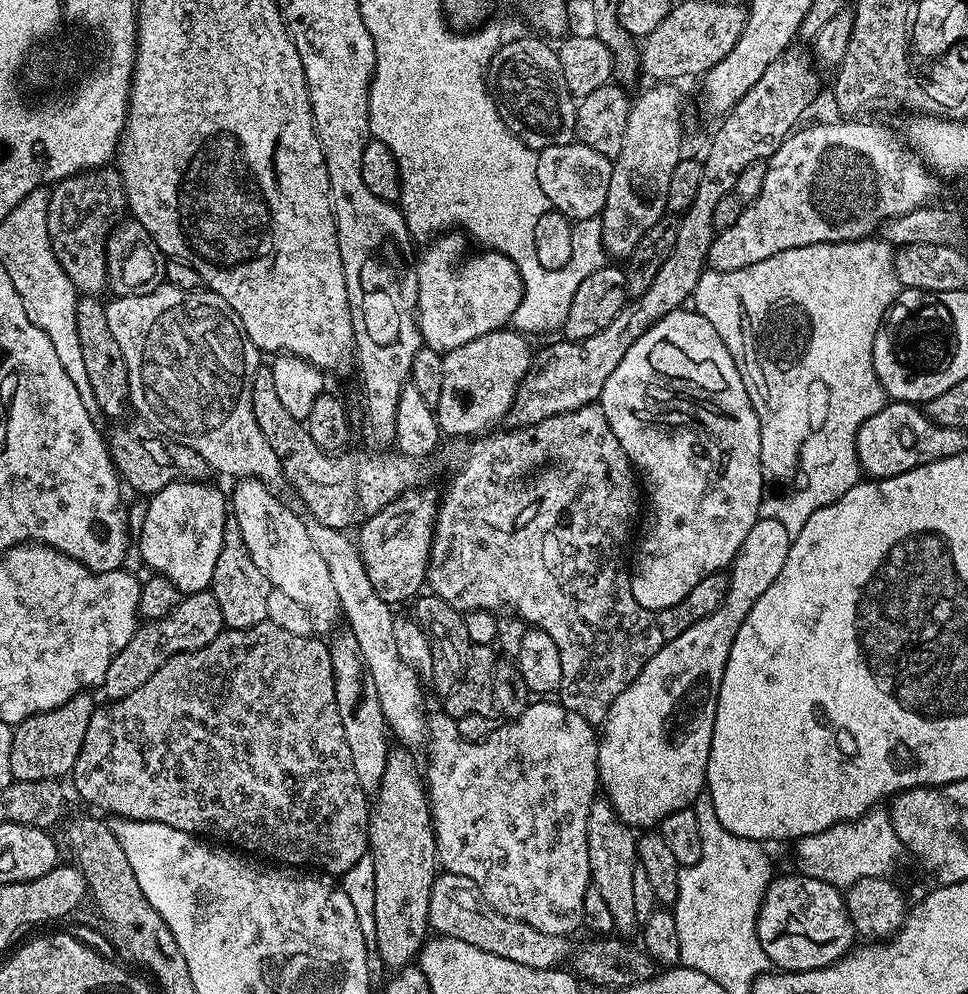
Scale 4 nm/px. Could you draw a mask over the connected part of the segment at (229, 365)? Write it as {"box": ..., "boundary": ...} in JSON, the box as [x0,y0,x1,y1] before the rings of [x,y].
{"box":[104,283,284,486],"boundary":[[[163,283],[155,288],[150,294],[138,294],[137,296],[118,296],[109,299],[104,305],[106,310],[106,323],[110,325],[110,330],[114,334],[114,339],[118,341],[118,346],[122,350],[122,358],[126,358],[126,374],[128,375],[128,398],[131,407],[136,408],[136,412],[141,416],[143,423],[147,425],[153,433],[163,434],[173,445],[181,444],[184,448],[189,448],[192,452],[197,452],[206,463],[212,468],[217,468],[220,472],[225,472],[231,478],[251,478],[261,480],[263,484],[276,486],[284,480],[284,471],[280,465],[278,454],[270,450],[270,442],[266,442],[265,431],[261,421],[254,414],[252,409],[254,397],[252,394],[252,383],[257,368],[262,364],[262,353],[259,348],[250,342],[238,314],[230,310],[230,306],[218,294],[207,290],[197,290],[187,292],[178,290],[173,284]]]}

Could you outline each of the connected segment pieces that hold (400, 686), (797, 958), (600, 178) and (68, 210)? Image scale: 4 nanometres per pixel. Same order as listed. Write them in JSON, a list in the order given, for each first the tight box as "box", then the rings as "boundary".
[{"box":[307,521,426,750],"boundary":[[[307,521],[310,542],[322,554],[326,561],[326,570],[330,570],[330,582],[334,582],[334,594],[338,594],[338,602],[343,619],[348,619],[347,629],[358,638],[358,648],[364,655],[364,666],[368,669],[368,677],[374,682],[378,692],[378,702],[382,702],[382,714],[384,722],[388,725],[388,731],[396,736],[403,747],[412,750],[415,744],[423,745],[426,740],[426,711],[424,712],[424,692],[420,689],[421,677],[398,654],[398,642],[394,638],[394,612],[393,609],[378,594],[374,594],[374,586],[370,586],[370,578],[366,574],[366,566],[360,557],[360,549],[357,541],[348,537],[347,531],[330,526],[322,526],[318,521]]]},{"box":[757,875,854,972],"boundary":[[[777,875],[757,912],[757,934],[766,958],[781,972],[829,968],[854,947],[854,929],[841,889],[818,878]]]},{"box":[538,142,613,220],"boundary":[[[579,142],[542,148],[538,152],[538,186],[542,186],[549,205],[569,220],[599,217],[604,210],[606,190],[610,190],[612,166],[613,161],[598,154],[598,150],[590,150],[590,146]]]},{"box":[48,166,127,296],"boundary":[[[116,166],[78,172],[75,176],[67,176],[65,180],[59,180],[56,184],[51,185],[48,194],[50,246],[54,250],[54,258],[58,258],[58,266],[62,266],[62,270],[66,270],[66,278],[70,278],[77,293],[85,296],[100,296],[108,288],[106,246],[116,225],[125,219],[127,207],[126,190],[120,177],[120,169]]]}]

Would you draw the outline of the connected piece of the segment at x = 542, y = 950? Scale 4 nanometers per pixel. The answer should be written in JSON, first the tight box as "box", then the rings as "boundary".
{"box":[428,871,570,968],"boundary":[[[441,871],[430,890],[428,927],[433,933],[470,942],[470,946],[478,946],[478,950],[498,954],[498,958],[510,958],[510,962],[522,962],[522,966],[531,968],[560,968],[563,960],[565,963],[570,956],[569,937],[542,934],[542,930],[534,930],[534,926],[494,910],[470,878],[453,872]]]}

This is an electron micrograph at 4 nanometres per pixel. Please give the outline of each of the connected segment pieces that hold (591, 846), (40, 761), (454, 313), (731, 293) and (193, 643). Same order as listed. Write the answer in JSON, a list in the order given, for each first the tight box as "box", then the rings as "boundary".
[{"box":[586,798,638,934],"boundary":[[[607,798],[593,800],[586,818],[586,846],[588,847],[590,874],[592,875],[590,884],[591,887],[598,890],[598,894],[602,894],[611,916],[614,917],[616,932],[620,934],[628,934],[624,932],[632,932],[635,928],[637,931],[638,928],[638,921],[634,914],[633,891],[634,870],[638,866],[636,863],[636,838],[637,833],[629,828],[627,824],[620,821],[616,811],[612,809],[612,803]]]},{"box":[10,691,98,780],"boundary":[[[91,691],[74,694],[70,702],[54,710],[34,714],[13,727],[10,742],[10,770],[13,780],[60,780],[71,773],[78,758],[78,750],[82,750],[82,738],[86,738],[86,726],[90,726],[90,718],[98,707],[97,701],[92,701],[92,695]]]},{"box":[414,234,524,353],"boundary":[[[441,234],[427,245],[428,248],[414,264],[416,274],[416,325],[420,328],[420,339],[435,352],[446,353],[478,338],[482,334],[501,331],[507,320],[515,317],[524,297],[524,283],[518,266],[500,252],[480,250],[477,256],[464,260],[464,240],[460,234]]]},{"box":[691,238,901,533],"boundary":[[[883,238],[847,240],[841,244],[798,246],[790,250],[782,250],[762,262],[754,262],[738,270],[729,272],[705,270],[698,278],[698,286],[692,292],[691,303],[695,311],[700,312],[702,318],[706,318],[710,326],[714,326],[714,330],[718,330],[718,338],[722,338],[726,350],[730,350],[730,358],[734,358],[734,366],[738,366],[738,374],[746,386],[746,394],[754,406],[760,423],[762,442],[760,461],[766,485],[764,498],[760,502],[761,517],[769,516],[782,522],[782,526],[786,526],[786,530],[790,533],[803,532],[810,514],[842,499],[854,485],[861,483],[862,473],[856,453],[856,435],[862,422],[866,422],[870,414],[878,414],[878,410],[882,410],[886,403],[884,387],[878,382],[878,374],[874,374],[874,338],[878,334],[884,315],[888,313],[888,307],[894,303],[900,289],[901,284],[895,274],[894,248]]]},{"box":[102,590,225,701],"boundary":[[[210,590],[187,593],[178,602],[178,606],[170,610],[170,614],[160,620],[141,623],[137,627],[130,642],[126,642],[114,662],[110,662],[110,670],[106,670],[102,691],[108,695],[109,701],[126,698],[126,694],[131,694],[138,686],[142,686],[142,682],[146,682],[146,678],[150,678],[150,674],[154,674],[154,670],[162,666],[162,662],[174,658],[174,654],[179,652],[198,650],[214,642],[214,638],[218,638],[222,631],[225,631],[224,619],[222,610],[218,610],[214,594]]]}]

